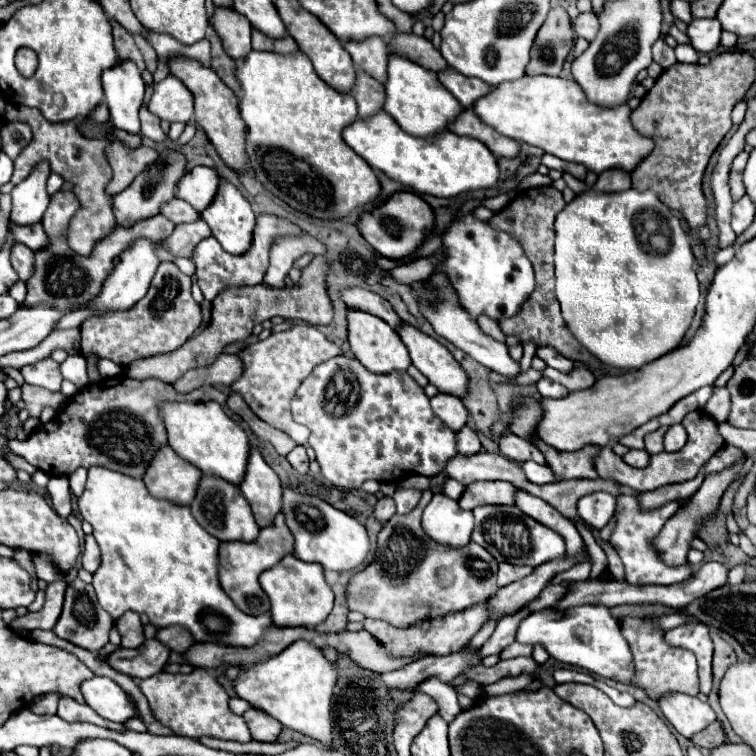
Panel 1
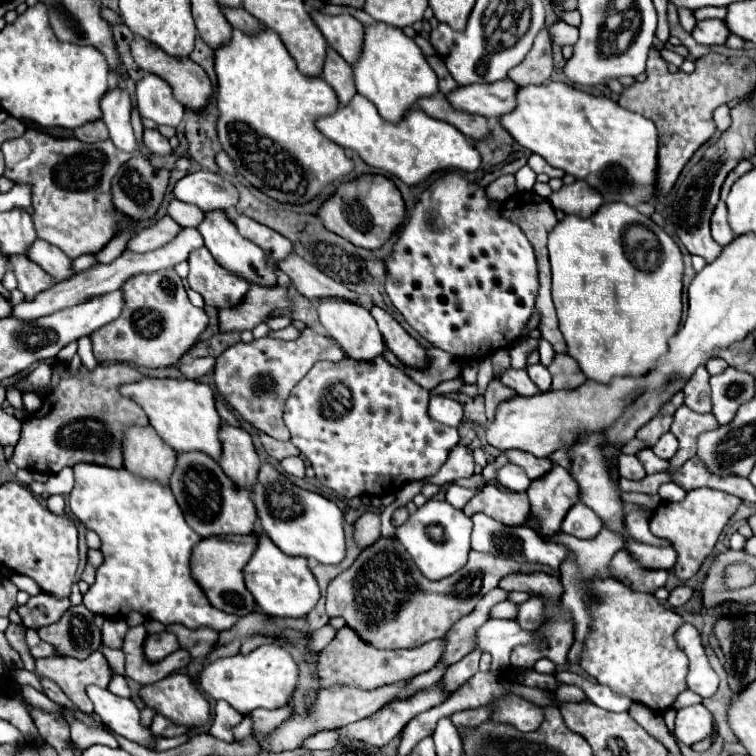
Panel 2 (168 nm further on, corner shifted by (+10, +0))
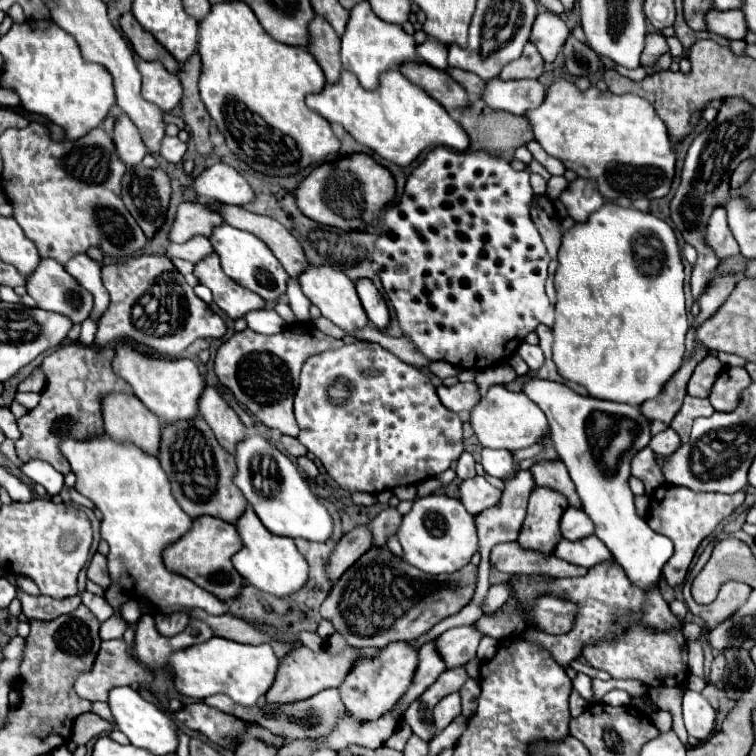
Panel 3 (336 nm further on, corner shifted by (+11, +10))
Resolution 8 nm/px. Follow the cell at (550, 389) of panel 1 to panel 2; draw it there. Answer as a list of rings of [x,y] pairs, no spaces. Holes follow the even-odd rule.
[[[532,364],[526,368],[526,372],[540,390],[550,390],[550,372],[542,364]]]

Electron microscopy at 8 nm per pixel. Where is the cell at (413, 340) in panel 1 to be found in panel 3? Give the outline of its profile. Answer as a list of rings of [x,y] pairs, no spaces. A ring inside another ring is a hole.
[[[361,278],[355,282],[357,286],[357,294],[363,302],[363,308],[369,316],[369,320],[379,328],[379,330],[387,330],[391,324],[391,316],[389,316],[389,308],[383,300],[383,296],[379,294],[379,290],[373,286],[373,282],[369,278]]]

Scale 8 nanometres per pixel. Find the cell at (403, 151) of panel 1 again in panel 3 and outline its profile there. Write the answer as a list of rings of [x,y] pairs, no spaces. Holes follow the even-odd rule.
[[[343,70],[337,84],[327,84],[323,92],[307,96],[305,102],[327,122],[341,124],[359,144],[399,166],[409,166],[425,148],[431,146],[445,146],[457,152],[465,152],[469,148],[467,132],[449,116],[449,112],[433,102],[425,90],[417,90],[417,86],[397,70],[389,70],[389,74],[381,78],[381,90],[361,88],[357,76]]]

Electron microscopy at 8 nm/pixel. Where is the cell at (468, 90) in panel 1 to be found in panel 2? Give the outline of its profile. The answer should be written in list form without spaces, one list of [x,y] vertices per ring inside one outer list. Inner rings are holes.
[[[506,78],[494,84],[460,86],[458,92],[454,90],[448,94],[448,100],[458,110],[480,114],[486,118],[502,118],[514,108],[516,94],[518,86],[510,78]]]

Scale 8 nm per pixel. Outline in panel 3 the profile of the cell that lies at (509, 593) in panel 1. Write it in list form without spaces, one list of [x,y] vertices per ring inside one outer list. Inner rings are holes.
[[[437,638],[431,642],[425,642],[419,650],[419,666],[415,670],[415,678],[413,684],[409,686],[407,694],[403,696],[403,700],[399,700],[399,714],[403,714],[407,710],[407,706],[419,698],[419,694],[423,694],[435,680],[437,676],[445,670],[445,660],[437,650]]]

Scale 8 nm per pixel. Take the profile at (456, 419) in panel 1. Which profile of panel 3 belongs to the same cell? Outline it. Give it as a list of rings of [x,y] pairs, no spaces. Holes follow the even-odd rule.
[[[459,382],[455,386],[439,386],[437,396],[441,404],[457,414],[465,414],[473,410],[473,406],[481,400],[479,388],[475,382]]]

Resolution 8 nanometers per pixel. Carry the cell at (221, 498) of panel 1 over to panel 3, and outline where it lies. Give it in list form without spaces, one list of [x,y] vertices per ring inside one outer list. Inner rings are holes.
[[[201,416],[189,422],[163,426],[159,462],[171,480],[175,500],[191,518],[213,516],[233,524],[243,516],[245,508],[249,506],[247,498],[233,484],[233,478],[237,474],[235,458],[219,446],[215,434],[209,430]]]

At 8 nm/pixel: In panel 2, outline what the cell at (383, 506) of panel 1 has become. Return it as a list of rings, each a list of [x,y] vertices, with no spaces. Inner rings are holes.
[[[366,512],[354,524],[354,542],[360,550],[368,548],[374,540],[380,538],[380,516]]]

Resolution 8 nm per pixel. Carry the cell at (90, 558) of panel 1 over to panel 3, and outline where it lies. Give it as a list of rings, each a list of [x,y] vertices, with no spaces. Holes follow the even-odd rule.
[[[95,554],[89,568],[87,568],[87,578],[93,580],[95,584],[107,588],[111,582],[109,582],[109,574],[107,574],[107,558],[103,554]]]

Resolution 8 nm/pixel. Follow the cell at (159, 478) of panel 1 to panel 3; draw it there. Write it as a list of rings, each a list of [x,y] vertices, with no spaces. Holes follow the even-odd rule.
[[[107,394],[103,402],[105,432],[117,442],[131,442],[143,452],[157,456],[163,424],[137,396]]]

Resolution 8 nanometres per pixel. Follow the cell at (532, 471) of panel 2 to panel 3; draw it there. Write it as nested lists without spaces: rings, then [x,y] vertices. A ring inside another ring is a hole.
[[[543,460],[543,462],[535,462],[531,468],[533,472],[533,480],[537,486],[545,486],[545,488],[553,488],[561,494],[567,496],[569,506],[577,506],[579,508],[579,498],[577,492],[573,490],[573,480],[569,478],[569,472],[565,470],[565,464],[561,460]]]

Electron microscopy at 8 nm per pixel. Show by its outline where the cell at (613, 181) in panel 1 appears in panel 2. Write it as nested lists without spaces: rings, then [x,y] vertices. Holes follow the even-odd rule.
[[[576,180],[570,186],[562,186],[558,192],[552,192],[548,200],[556,210],[580,218],[590,218],[602,206],[602,196],[590,190],[584,180]]]

